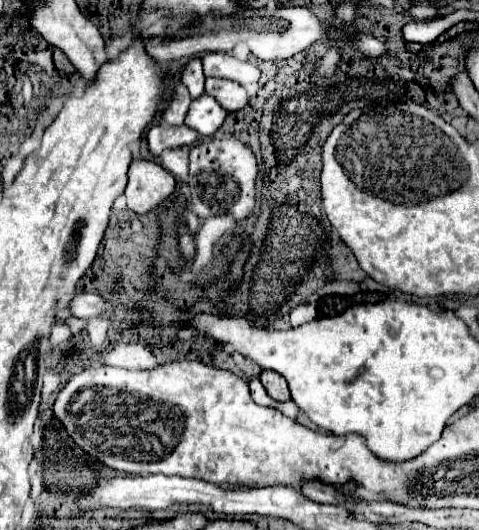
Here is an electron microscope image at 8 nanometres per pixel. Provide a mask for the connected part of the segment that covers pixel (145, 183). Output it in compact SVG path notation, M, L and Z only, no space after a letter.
M132 161L128 171L126 201L128 207L142 215L154 211L162 201L166 201L176 189L176 179L160 165L152 161Z

